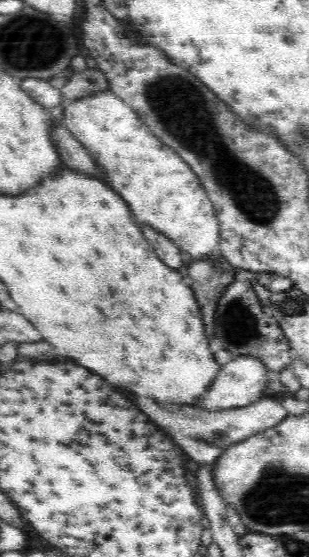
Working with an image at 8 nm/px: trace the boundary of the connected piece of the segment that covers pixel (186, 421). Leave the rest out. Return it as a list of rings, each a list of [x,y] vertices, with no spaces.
[[[134,397],[134,401],[138,401],[142,412],[154,421],[154,424],[178,442],[191,461],[196,461],[196,465],[212,465],[228,446],[274,427],[289,415],[282,404],[269,397],[262,397],[257,402],[242,407],[223,410],[206,410],[192,404],[162,405],[158,401],[150,401],[148,397]]]

